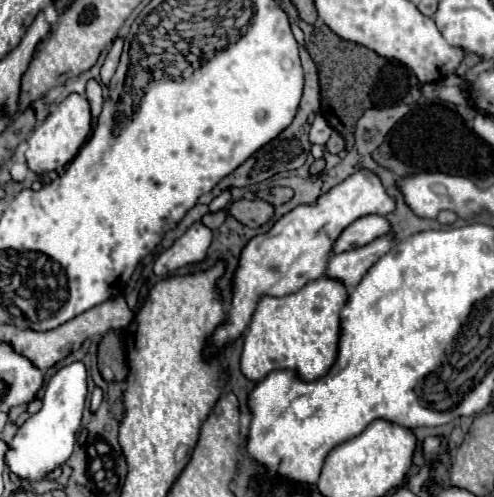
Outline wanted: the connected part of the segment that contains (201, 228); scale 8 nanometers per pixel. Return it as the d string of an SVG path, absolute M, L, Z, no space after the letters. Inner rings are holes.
M193 223L185 231L185 235L181 235L169 249L165 249L157 257L157 261L153 265L153 273L157 277L165 277L183 265L205 259L211 237L213 237L213 233L203 223Z

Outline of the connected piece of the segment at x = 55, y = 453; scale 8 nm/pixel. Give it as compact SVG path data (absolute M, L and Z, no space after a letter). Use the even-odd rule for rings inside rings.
M83 361L69 363L61 367L49 381L43 407L39 413L31 415L17 431L11 441L11 449L7 453L7 465L11 473L25 481L41 481L49 471L61 467L73 453L77 431L81 427L81 415L87 397L87 369Z

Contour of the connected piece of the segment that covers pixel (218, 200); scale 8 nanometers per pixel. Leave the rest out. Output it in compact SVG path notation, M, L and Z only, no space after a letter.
M223 191L219 197L215 197L209 205L209 211L211 213L217 213L217 211L223 211L227 205L231 203L231 191Z

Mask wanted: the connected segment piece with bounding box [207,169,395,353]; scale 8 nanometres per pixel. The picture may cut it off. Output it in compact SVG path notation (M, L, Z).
M359 169L353 175L349 175L345 181L331 187L327 193L319 195L315 203L299 205L291 213L283 215L271 227L269 233L253 237L243 249L239 269L235 271L233 303L229 311L231 321L217 327L217 331L209 339L207 353L221 351L245 331L263 295L283 297L299 291L305 283L319 279L325 273L325 263L333 249L335 239L347 225L351 225L355 219L363 215L375 213L385 217L393 211L395 211L395 199L385 191L381 177L371 169Z

